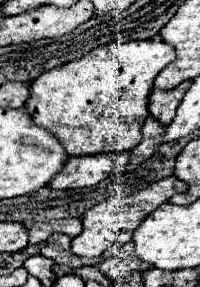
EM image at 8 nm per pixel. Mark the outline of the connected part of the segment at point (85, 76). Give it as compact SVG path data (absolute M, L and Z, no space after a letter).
M114 40L94 48L94 52L88 52L80 60L40 74L34 82L30 82L30 96L24 108L38 126L46 128L54 138L58 138L58 142L62 142L68 156L128 152L140 142L140 126L148 118L148 94L152 92L152 80L174 58L174 48L162 40Z

